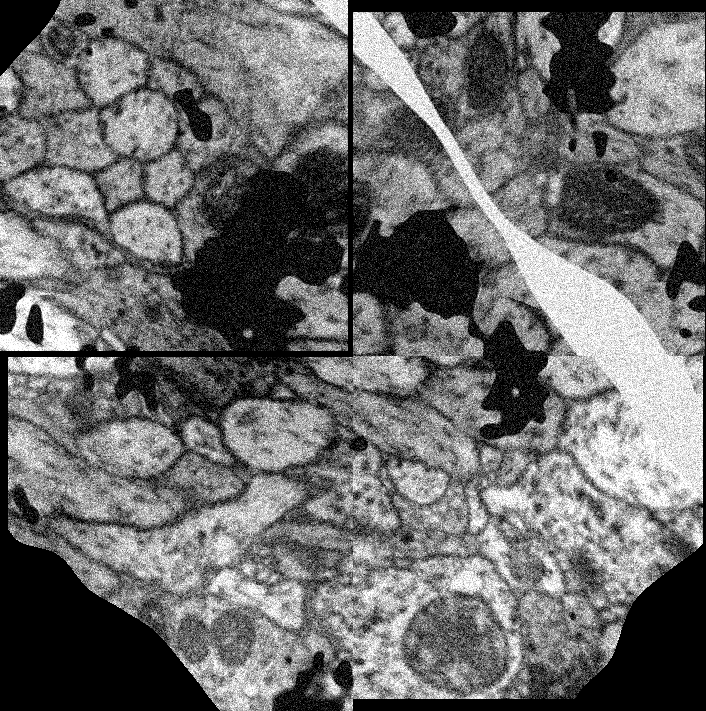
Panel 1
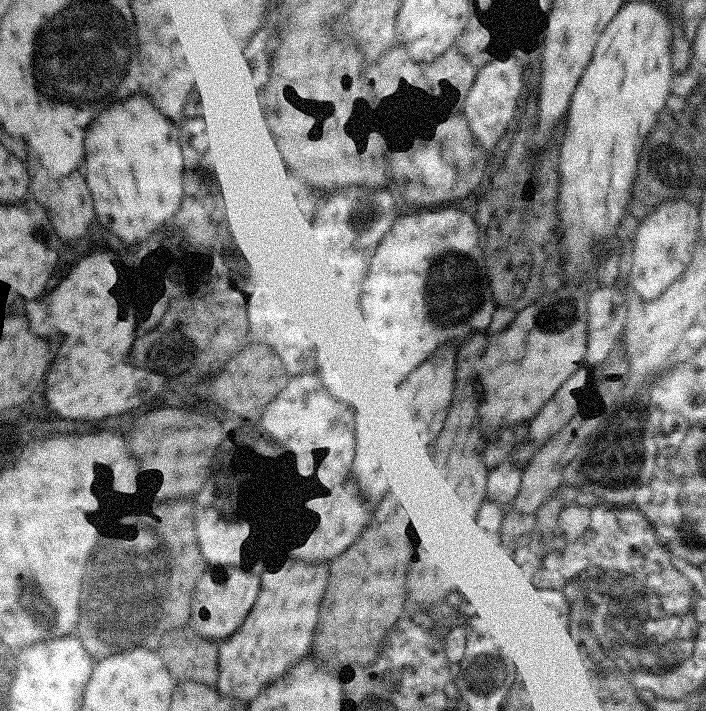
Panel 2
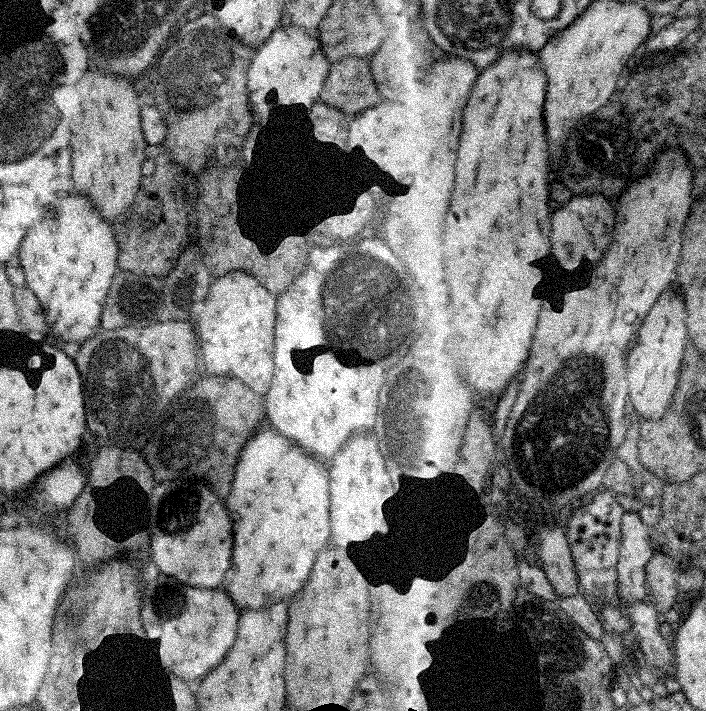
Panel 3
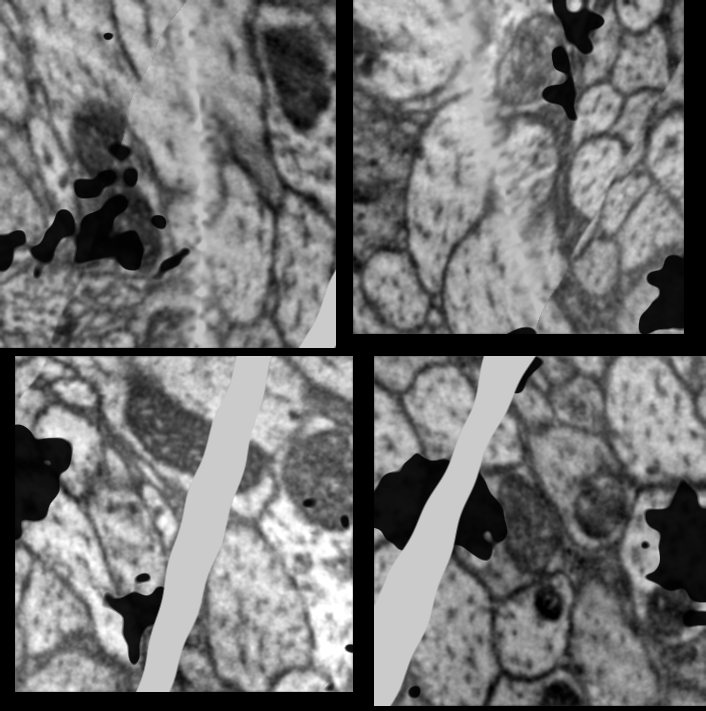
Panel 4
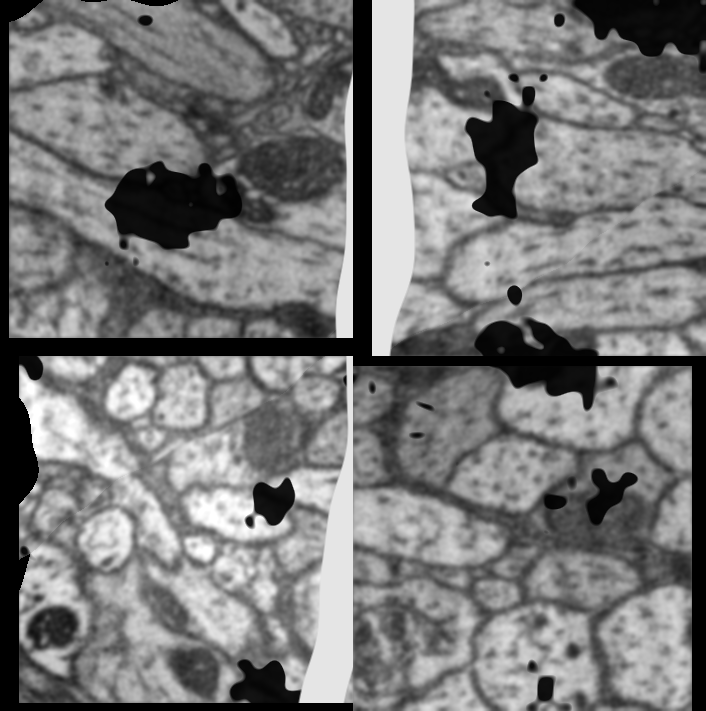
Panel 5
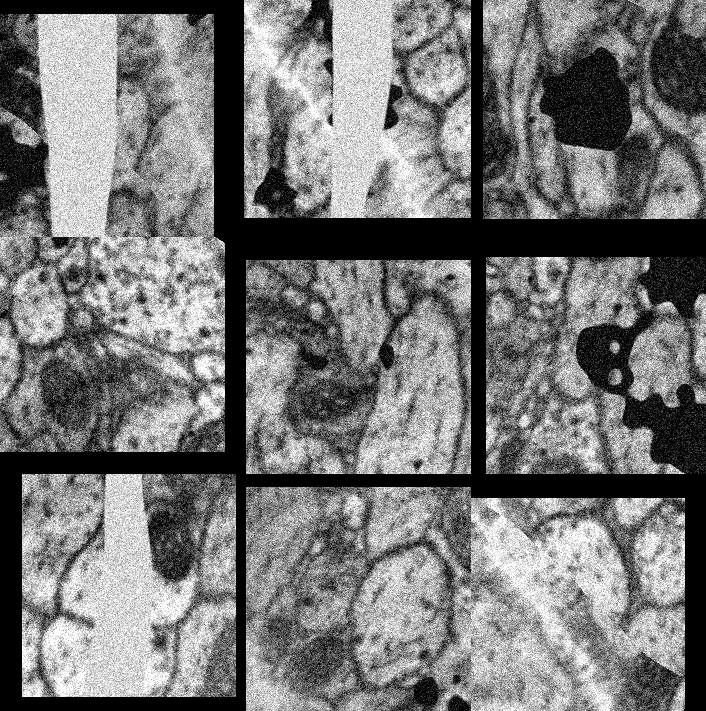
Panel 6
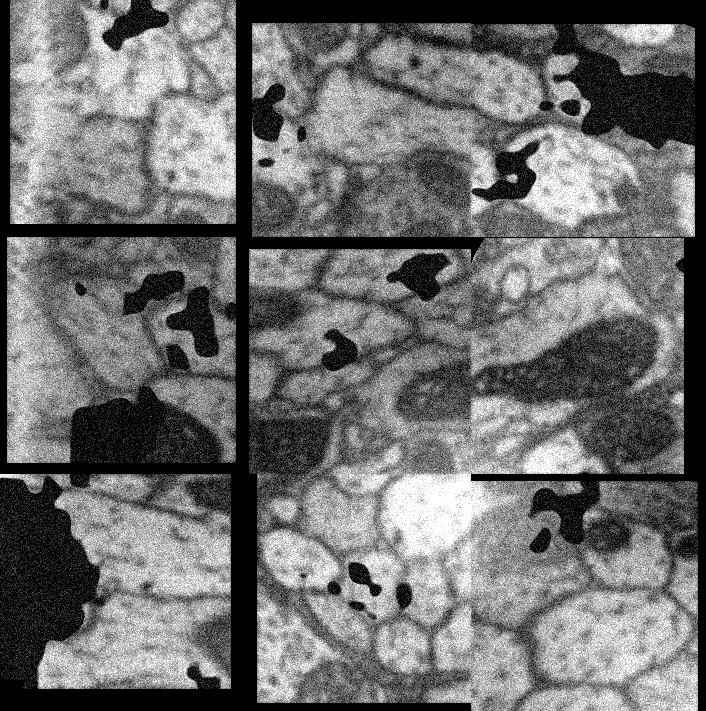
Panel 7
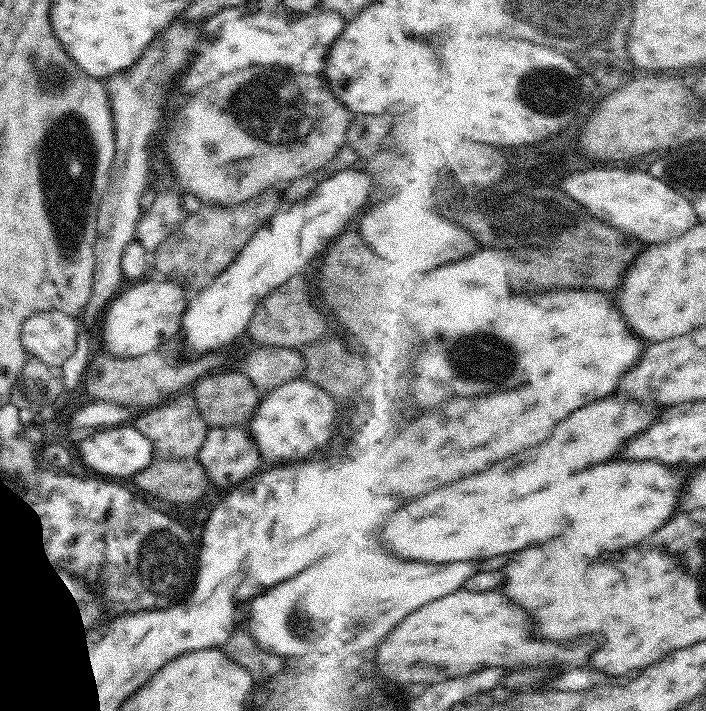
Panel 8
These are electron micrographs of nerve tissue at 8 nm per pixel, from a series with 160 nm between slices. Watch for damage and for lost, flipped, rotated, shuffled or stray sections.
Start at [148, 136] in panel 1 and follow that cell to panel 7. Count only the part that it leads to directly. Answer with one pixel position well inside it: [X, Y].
[421, 512]

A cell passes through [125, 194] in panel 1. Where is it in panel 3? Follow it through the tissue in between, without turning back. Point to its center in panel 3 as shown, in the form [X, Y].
[350, 87]

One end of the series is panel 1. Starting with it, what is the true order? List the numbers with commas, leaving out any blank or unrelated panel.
1, 2, 6, 3, 7, 4, 8, 5

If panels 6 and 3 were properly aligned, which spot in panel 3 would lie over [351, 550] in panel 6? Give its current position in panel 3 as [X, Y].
[135, 170]

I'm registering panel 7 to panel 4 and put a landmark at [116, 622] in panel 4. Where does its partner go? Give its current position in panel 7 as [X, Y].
[77, 274]

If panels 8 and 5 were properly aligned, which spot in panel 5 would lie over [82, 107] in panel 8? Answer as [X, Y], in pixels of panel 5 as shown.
[216, 689]

